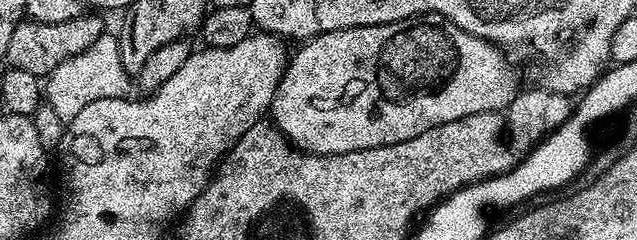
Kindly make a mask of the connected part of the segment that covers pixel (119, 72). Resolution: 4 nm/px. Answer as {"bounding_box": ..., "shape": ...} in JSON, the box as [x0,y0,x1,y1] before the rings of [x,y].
{"bounding_box":[45,34,133,122],"shape":[[[104,34],[97,42],[93,42],[81,54],[61,62],[45,77],[45,100],[53,110],[57,110],[57,118],[70,122],[89,106],[89,102],[97,102],[101,98],[124,98],[128,95],[133,80],[121,66],[121,50],[119,41],[114,35]]]}

